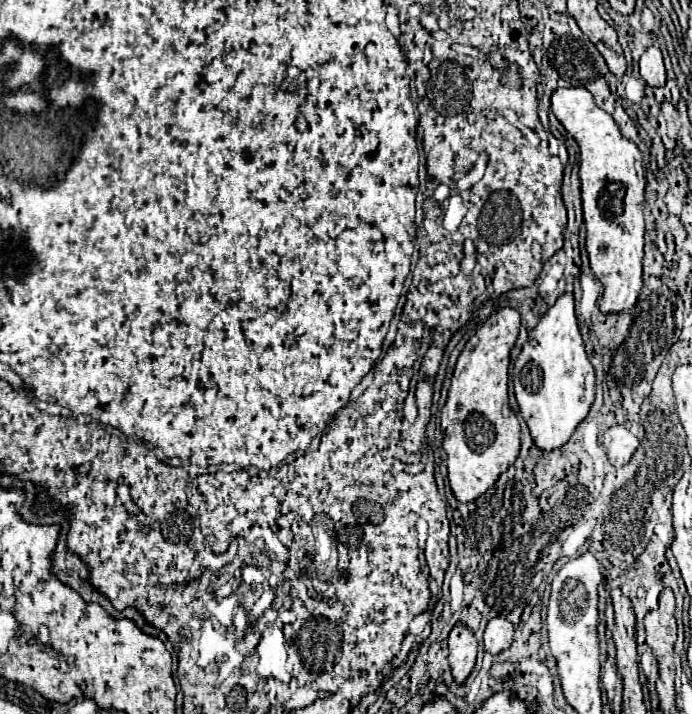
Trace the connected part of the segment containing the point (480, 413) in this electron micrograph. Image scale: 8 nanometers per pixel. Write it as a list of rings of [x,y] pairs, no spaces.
[[[515,309],[495,311],[465,343],[453,371],[449,397],[441,411],[441,431],[449,463],[449,485],[463,503],[483,495],[519,455],[519,421],[509,407],[507,395],[509,353],[517,341],[519,327],[521,319]]]

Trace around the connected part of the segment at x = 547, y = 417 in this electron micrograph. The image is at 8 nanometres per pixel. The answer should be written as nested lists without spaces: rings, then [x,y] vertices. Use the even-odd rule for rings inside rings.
[[[563,293],[529,333],[529,341],[513,365],[513,385],[521,415],[535,445],[543,451],[561,447],[589,413],[595,397],[595,371],[585,353],[573,293]]]

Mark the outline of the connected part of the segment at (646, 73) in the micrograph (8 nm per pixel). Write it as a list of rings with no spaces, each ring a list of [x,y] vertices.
[[[649,47],[641,55],[639,69],[641,69],[641,77],[651,87],[663,87],[667,83],[667,71],[665,71],[663,57],[661,57],[661,49],[659,47]]]

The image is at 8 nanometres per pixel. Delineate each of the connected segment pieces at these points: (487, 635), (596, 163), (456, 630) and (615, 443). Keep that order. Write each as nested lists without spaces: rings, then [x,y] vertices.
[[[493,617],[487,623],[487,629],[483,633],[483,645],[485,651],[491,655],[499,655],[501,651],[505,651],[511,643],[513,643],[513,623],[505,617]]]
[[[569,87],[569,89],[557,89],[551,97],[553,113],[561,121],[561,125],[567,129],[567,133],[577,141],[579,145],[579,177],[581,177],[581,197],[583,197],[583,219],[585,219],[585,231],[587,231],[587,253],[591,261],[593,275],[603,285],[603,297],[599,303],[601,313],[621,313],[635,305],[637,295],[643,285],[641,277],[641,259],[643,259],[643,233],[645,233],[645,221],[643,221],[643,205],[645,205],[645,175],[643,175],[643,155],[639,147],[625,139],[613,121],[613,117],[599,109],[595,105],[593,95],[585,87]]]
[[[459,621],[449,633],[449,665],[457,683],[463,683],[473,671],[477,657],[477,639],[473,631]]]
[[[613,425],[603,435],[603,447],[613,467],[623,467],[625,463],[629,463],[637,445],[637,437],[623,425]]]

